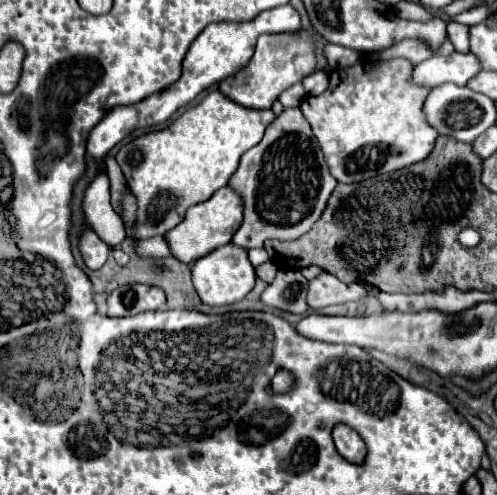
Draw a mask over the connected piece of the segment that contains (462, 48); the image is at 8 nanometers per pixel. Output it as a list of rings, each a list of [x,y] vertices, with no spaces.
[[[450,22],[447,26],[447,33],[456,51],[461,53],[469,52],[469,28],[457,22]]]

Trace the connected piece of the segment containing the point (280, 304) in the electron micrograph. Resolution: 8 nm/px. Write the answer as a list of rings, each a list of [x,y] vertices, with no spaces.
[[[279,270],[273,284],[269,284],[263,292],[261,300],[271,308],[291,314],[305,314],[309,310],[305,302],[307,286],[309,280],[305,280],[301,270]]]

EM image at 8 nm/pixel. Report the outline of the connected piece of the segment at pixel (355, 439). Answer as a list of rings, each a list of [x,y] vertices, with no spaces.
[[[337,424],[333,428],[333,440],[335,440],[335,446],[337,446],[339,454],[345,460],[349,460],[353,464],[363,464],[365,462],[367,448],[365,448],[365,442],[361,440],[361,436],[355,430],[351,430],[345,424]]]

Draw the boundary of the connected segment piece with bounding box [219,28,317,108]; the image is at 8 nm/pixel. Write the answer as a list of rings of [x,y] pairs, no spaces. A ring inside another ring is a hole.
[[[301,28],[299,32],[283,32],[283,34],[261,34],[255,46],[255,54],[249,60],[249,64],[225,78],[219,84],[219,90],[231,98],[237,100],[241,106],[247,108],[271,108],[271,104],[279,98],[279,94],[293,84],[301,82],[305,76],[315,72],[317,68],[317,38],[313,30]]]

